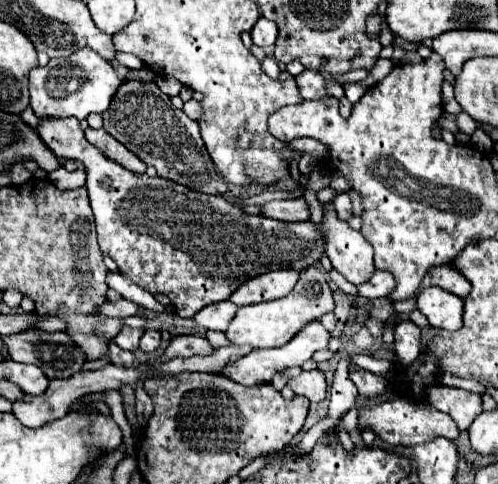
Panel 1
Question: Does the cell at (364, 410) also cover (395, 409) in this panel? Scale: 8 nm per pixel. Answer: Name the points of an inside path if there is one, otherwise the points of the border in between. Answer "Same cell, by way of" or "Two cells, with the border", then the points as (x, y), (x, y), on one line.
Same cell, by way of (379, 415)

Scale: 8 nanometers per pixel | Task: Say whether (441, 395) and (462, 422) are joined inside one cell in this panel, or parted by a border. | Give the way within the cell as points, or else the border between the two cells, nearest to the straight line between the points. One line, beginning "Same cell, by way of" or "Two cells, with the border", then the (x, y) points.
Same cell, by way of (462, 420)

